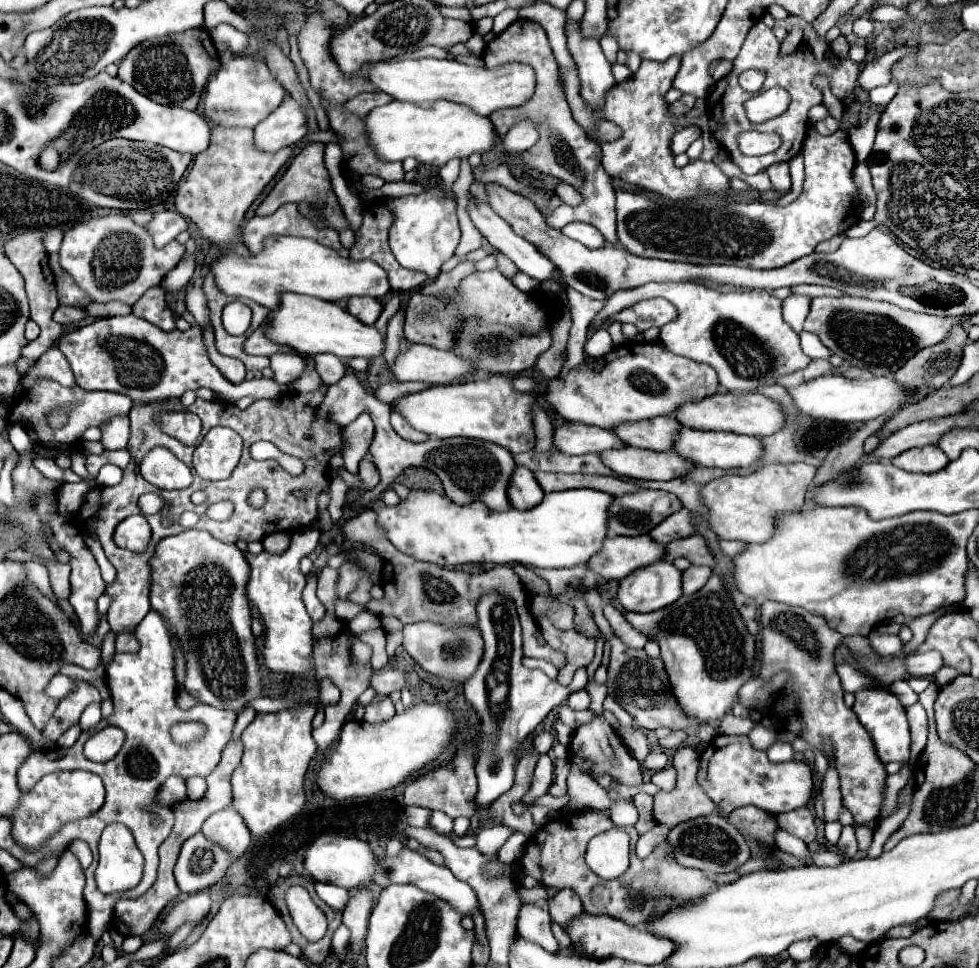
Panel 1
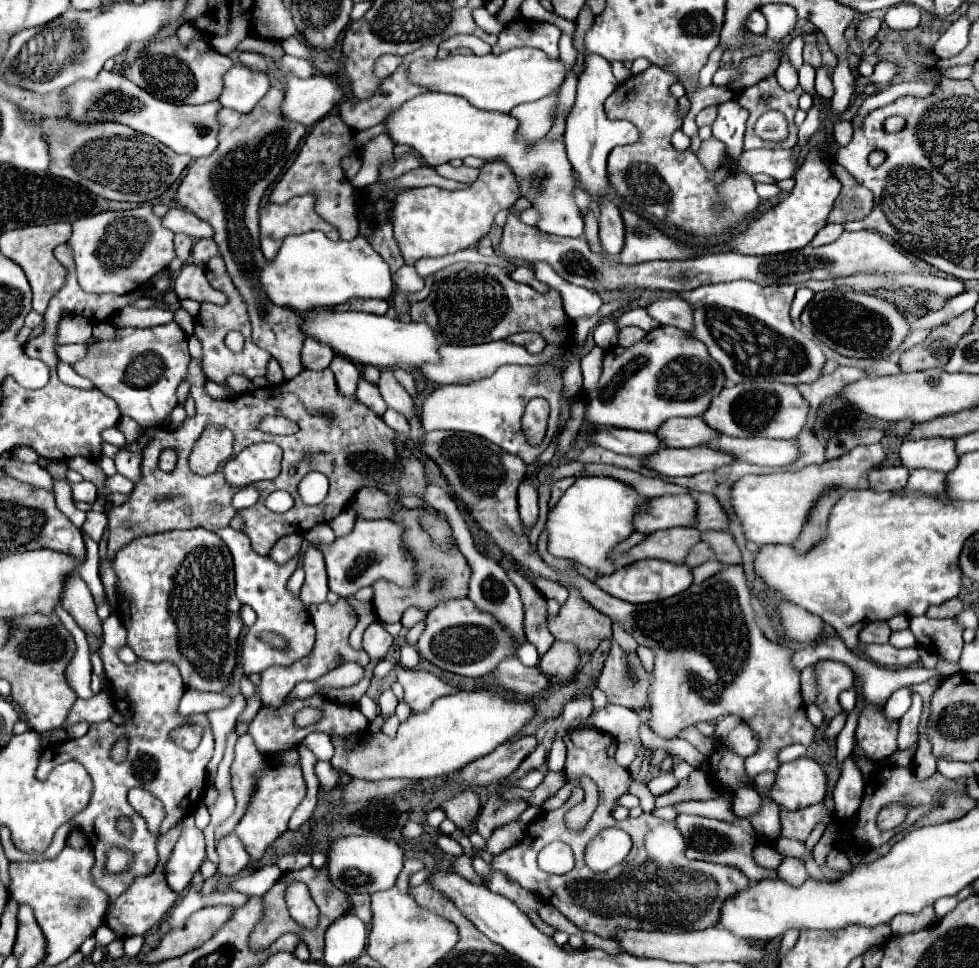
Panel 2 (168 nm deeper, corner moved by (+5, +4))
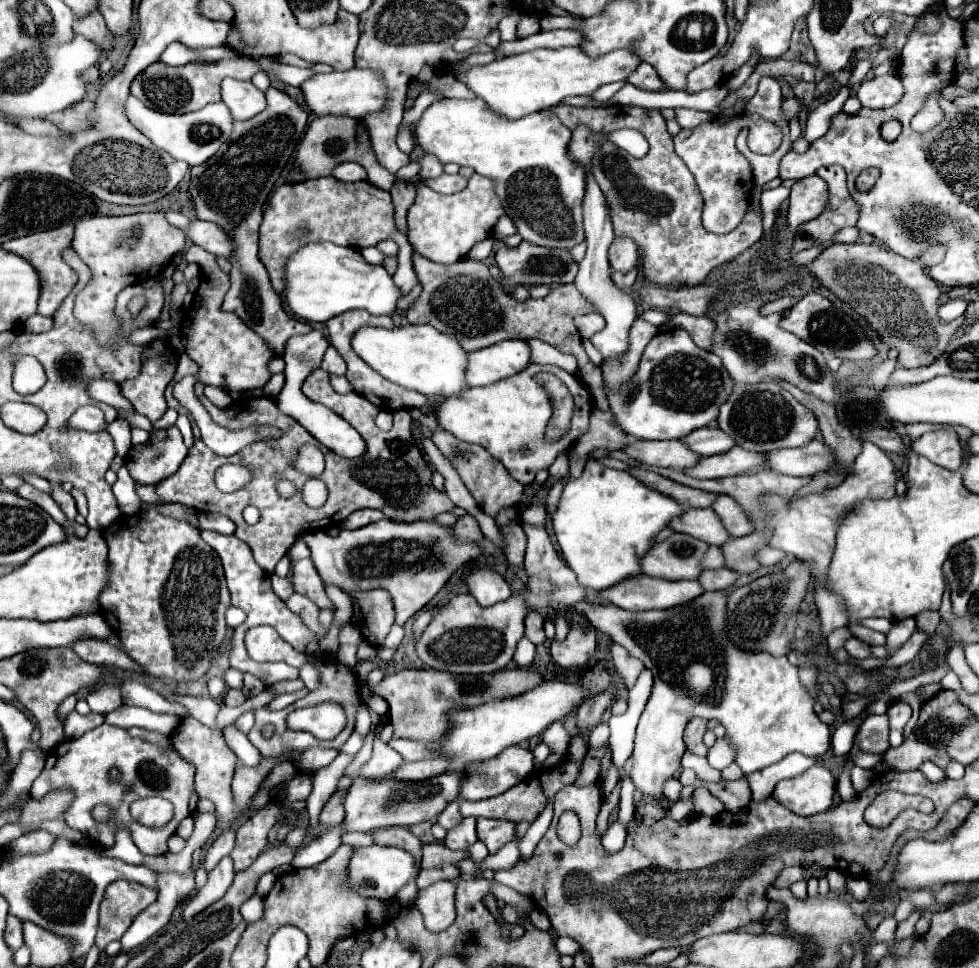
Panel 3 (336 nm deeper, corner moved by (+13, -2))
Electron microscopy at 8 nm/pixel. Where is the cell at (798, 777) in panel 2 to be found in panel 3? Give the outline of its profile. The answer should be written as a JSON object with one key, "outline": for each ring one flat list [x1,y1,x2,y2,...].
{"outline":[[816,765,804,775,784,779,776,785,774,795,796,815,816,815,828,811,836,791,836,777,822,765]]}

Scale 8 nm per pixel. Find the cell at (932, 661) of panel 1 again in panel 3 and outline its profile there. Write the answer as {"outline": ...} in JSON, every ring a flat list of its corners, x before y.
{"outline":[[850,637,850,639,844,643,844,649,846,649,852,657,858,657,858,659,870,657,870,647,868,647,864,641,856,639,856,637]]}

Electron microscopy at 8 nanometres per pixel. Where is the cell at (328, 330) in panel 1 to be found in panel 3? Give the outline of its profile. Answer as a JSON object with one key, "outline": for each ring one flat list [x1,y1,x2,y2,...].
{"outline":[[406,325,392,331,380,327,362,327,352,339,352,349,382,377,428,397,458,397,468,387,464,381,468,351,464,351,456,337,436,331,432,325]]}

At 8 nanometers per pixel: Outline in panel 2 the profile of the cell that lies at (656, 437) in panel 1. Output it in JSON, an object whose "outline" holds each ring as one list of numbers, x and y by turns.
{"outline":[[674,417,664,421,656,431,656,437,666,447,698,447,712,437,718,437,700,417]]}

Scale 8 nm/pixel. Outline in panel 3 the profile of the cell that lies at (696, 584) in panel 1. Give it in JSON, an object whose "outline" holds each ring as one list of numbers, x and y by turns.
{"outline":[[722,567,722,569,716,569,716,571,704,571,700,575,700,583,706,591,726,591,730,589,738,579,738,573,728,569,728,567]]}

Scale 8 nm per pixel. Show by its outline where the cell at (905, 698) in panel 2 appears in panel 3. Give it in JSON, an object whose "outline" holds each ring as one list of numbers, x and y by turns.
{"outline":[[888,715,866,717,858,731,858,747,868,753,886,753,890,747,888,731]]}

